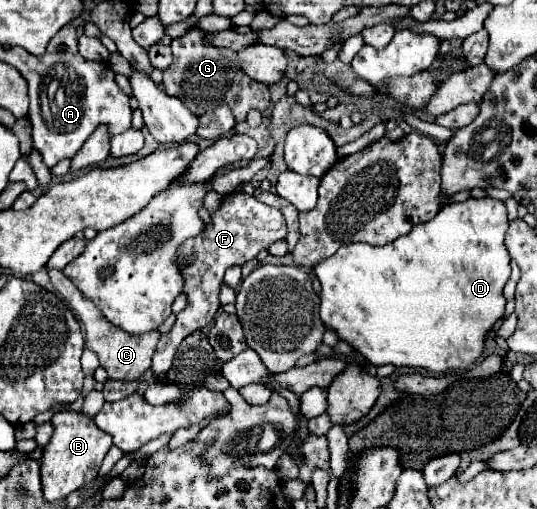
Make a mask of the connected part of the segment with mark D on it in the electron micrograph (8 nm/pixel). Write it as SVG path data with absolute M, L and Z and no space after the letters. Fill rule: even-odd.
M485 197L485 199L469 199L465 203L449 203L439 209L439 213L423 223L417 225L409 235L403 235L383 247L373 247L373 245L363 245L363 243L351 243L343 245L335 255L327 257L325 261L319 261L319 265L313 267L319 283L321 283L321 321L325 329L331 329L337 333L337 337L345 343L349 343L355 351L359 351L373 367L379 365L395 365L395 367L423 367L431 373L445 373L445 371L457 371L457 369L469 369L481 355L485 347L485 337L495 325L497 319L505 315L505 297L503 297L503 287L511 275L509 267L509 251L505 247L505 233L509 229L509 219L507 219L507 209L503 201Z

